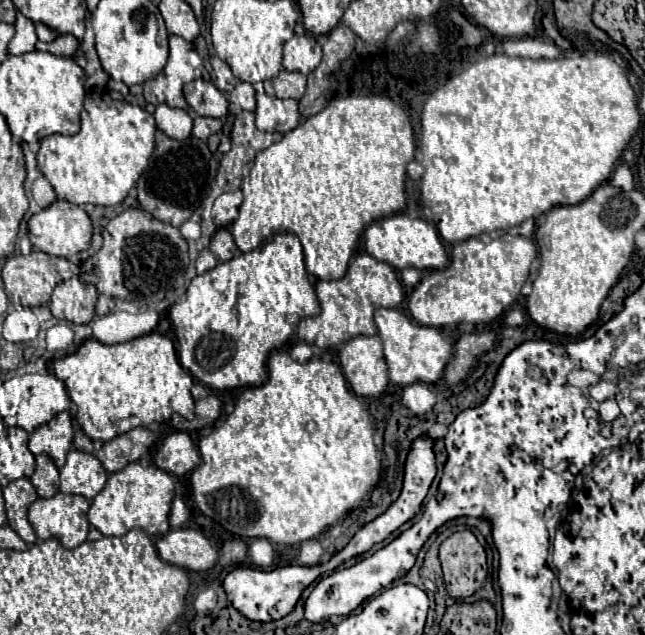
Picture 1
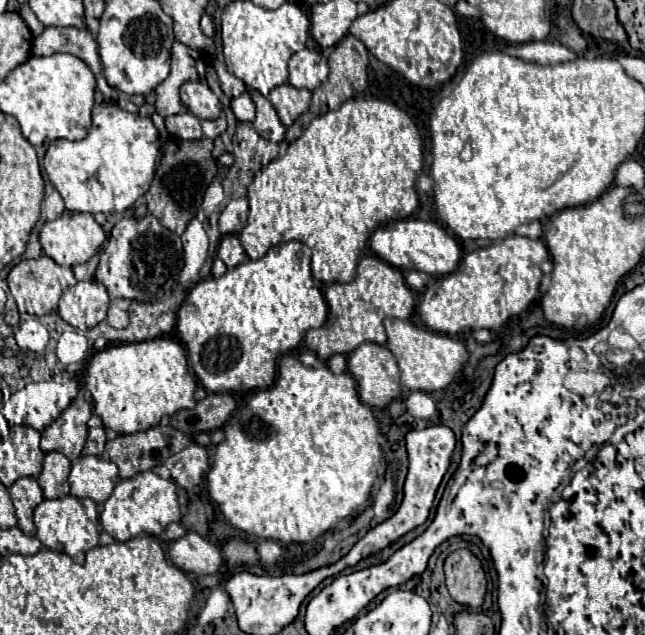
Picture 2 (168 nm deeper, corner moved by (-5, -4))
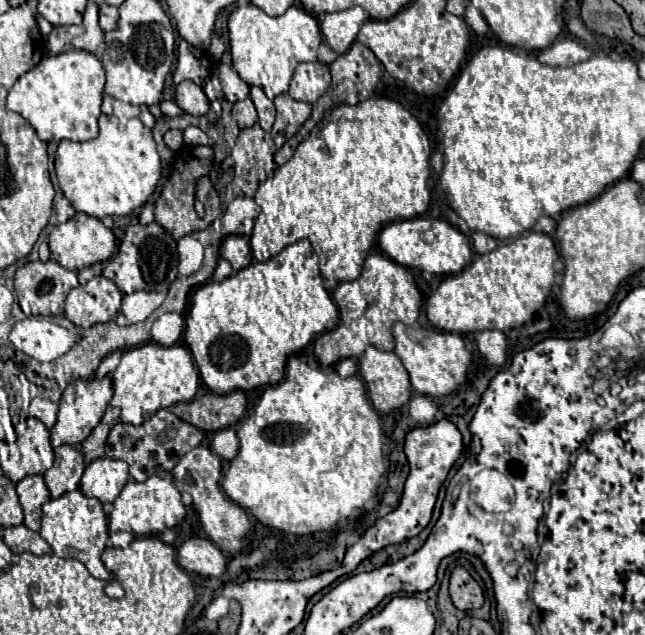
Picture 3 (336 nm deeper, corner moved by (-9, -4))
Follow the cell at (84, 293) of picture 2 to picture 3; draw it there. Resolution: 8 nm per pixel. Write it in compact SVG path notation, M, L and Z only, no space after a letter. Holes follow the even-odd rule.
M94 276L68 292L64 314L78 328L88 330L94 324L114 320L120 310L120 300L122 294L114 282L104 276Z

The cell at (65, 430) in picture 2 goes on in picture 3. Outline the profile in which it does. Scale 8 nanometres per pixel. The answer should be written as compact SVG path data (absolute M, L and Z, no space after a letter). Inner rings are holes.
M92 378L92 380L74 380L66 386L62 398L60 398L60 410L58 410L58 420L50 428L50 442L52 446L62 446L62 444L82 444L94 430L94 426L100 422L102 414L108 408L108 402L112 398L112 382L110 378Z

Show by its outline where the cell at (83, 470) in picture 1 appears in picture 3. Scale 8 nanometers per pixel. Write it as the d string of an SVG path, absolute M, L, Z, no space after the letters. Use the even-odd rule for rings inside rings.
M98 458L86 466L80 480L80 492L84 496L98 498L104 504L112 504L128 478L128 464L124 460Z

